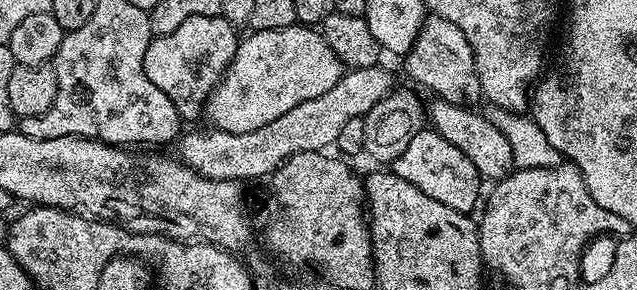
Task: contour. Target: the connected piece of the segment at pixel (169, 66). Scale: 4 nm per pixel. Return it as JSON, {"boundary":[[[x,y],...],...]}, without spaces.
{"boundary":[[[224,16],[189,18],[170,34],[153,36],[146,50],[146,78],[176,104],[181,121],[201,119],[204,105],[232,63],[238,43],[237,25]]]}

